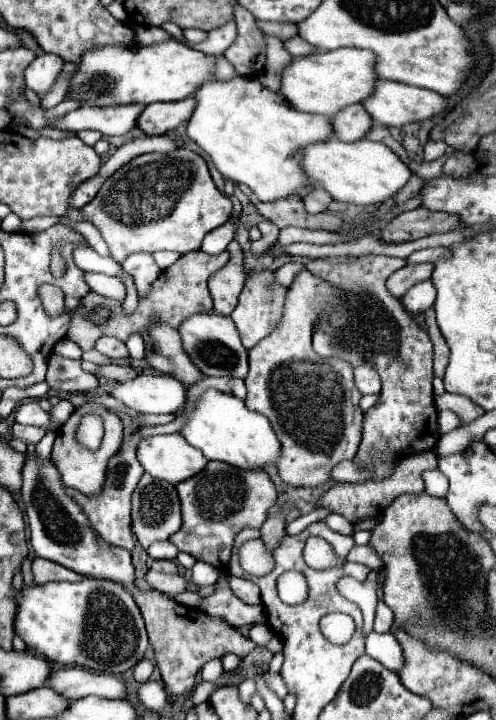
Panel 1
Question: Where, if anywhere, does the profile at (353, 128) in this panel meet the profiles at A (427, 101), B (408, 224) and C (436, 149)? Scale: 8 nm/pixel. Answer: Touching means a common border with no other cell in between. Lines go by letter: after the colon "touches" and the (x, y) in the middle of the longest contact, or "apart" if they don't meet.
A: touches (368, 113)
B: apart
C: apart

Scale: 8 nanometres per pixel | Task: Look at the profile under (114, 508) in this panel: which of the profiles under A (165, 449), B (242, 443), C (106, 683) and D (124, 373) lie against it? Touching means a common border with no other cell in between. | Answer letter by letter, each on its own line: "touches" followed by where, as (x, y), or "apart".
A: touches (145, 438)
B: touches (187, 418)
C: apart
D: apart

